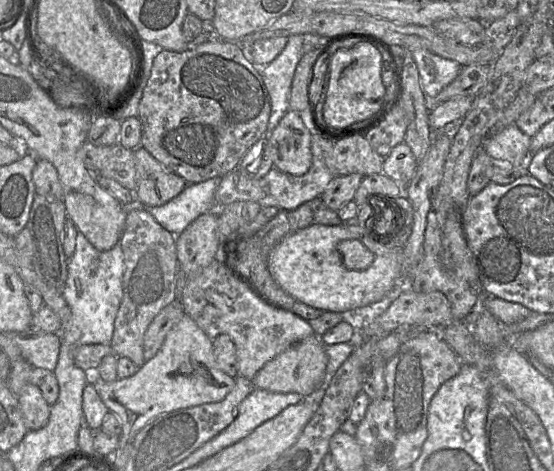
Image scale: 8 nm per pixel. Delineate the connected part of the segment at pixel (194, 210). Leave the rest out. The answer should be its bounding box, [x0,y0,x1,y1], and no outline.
[122,177,222,236]

